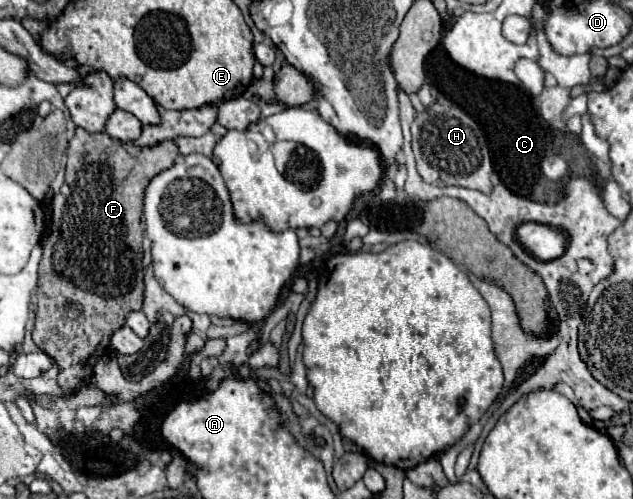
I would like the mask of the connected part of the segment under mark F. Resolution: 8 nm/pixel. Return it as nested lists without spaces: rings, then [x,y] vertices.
[[[76,129],[74,139],[68,145],[68,163],[66,163],[66,183],[62,185],[62,189],[54,195],[52,199],[52,231],[44,243],[44,255],[40,261],[40,273],[38,273],[38,305],[36,305],[36,323],[34,323],[34,331],[32,331],[32,339],[34,343],[48,353],[56,363],[58,363],[58,383],[62,389],[66,391],[76,391],[76,387],[82,381],[90,381],[92,377],[92,369],[98,361],[98,357],[106,351],[110,353],[110,333],[114,333],[114,329],[120,329],[124,325],[126,313],[130,309],[140,309],[142,307],[142,297],[144,297],[144,273],[142,273],[142,203],[144,203],[144,189],[150,183],[150,179],[154,175],[158,175],[160,171],[168,169],[170,165],[174,165],[178,157],[178,147],[174,141],[162,141],[154,147],[138,147],[134,143],[122,143],[118,139],[108,137],[106,133],[86,133],[84,129]]]

